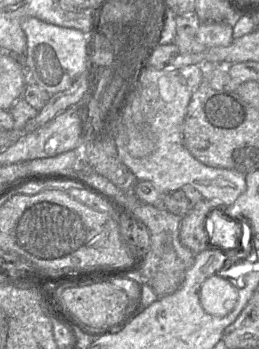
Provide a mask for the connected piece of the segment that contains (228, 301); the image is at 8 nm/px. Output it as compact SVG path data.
M210 276L200 288L200 301L203 311L209 315L223 317L236 305L238 292L226 278Z

